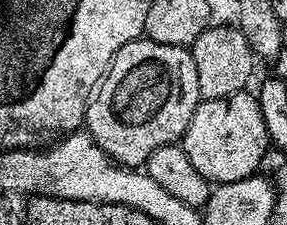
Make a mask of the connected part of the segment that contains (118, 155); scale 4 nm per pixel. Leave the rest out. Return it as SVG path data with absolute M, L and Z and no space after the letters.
M140 37L129 41L129 45L121 48L113 57L107 74L103 76L102 83L87 105L85 131L107 154L108 159L128 169L139 169L146 164L153 149L182 140L200 101L197 65L193 65L190 50L185 47L161 45L152 39Z

